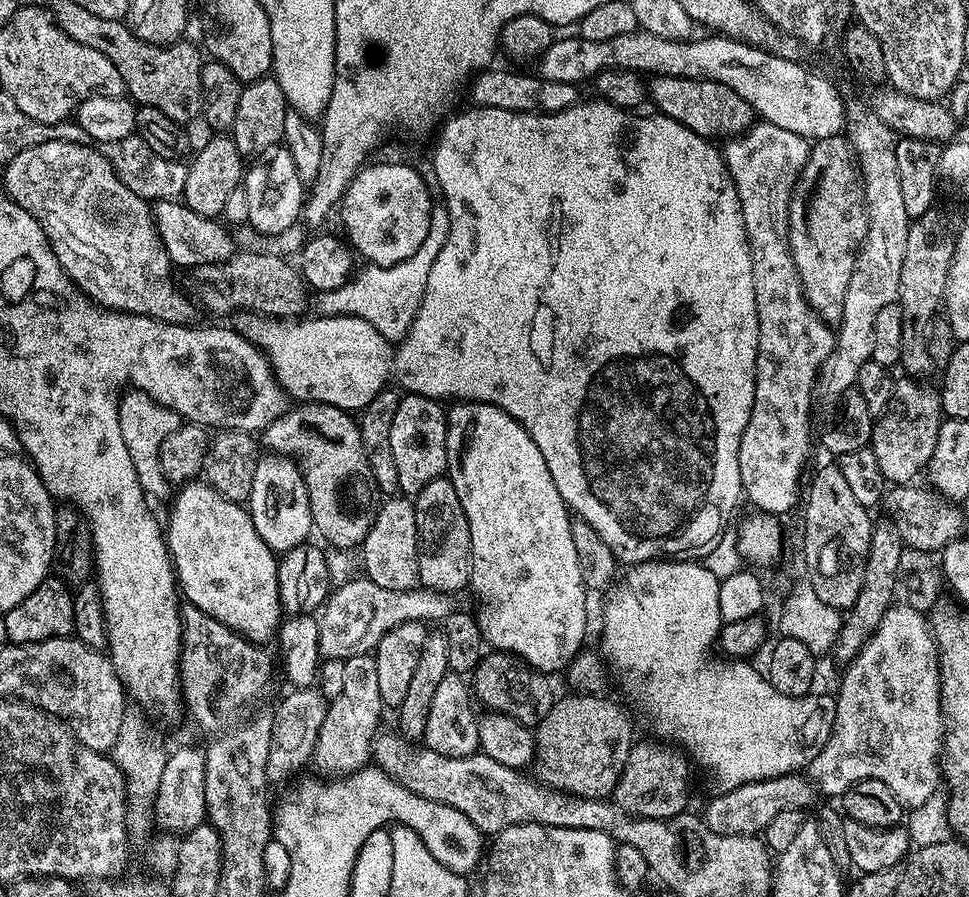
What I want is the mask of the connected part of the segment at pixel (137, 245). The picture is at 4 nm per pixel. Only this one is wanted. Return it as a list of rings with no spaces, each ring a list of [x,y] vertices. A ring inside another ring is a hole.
[[[67,138],[30,146],[22,150],[22,154],[15,156],[9,164],[3,165],[2,186],[8,191],[11,200],[18,202],[22,210],[29,212],[44,227],[44,233],[57,253],[84,260],[79,264],[76,260],[65,259],[64,270],[75,280],[76,287],[91,296],[97,304],[152,316],[155,320],[165,320],[168,324],[191,325],[195,321],[192,319],[196,312],[198,313],[197,305],[187,295],[184,297],[172,281],[174,265],[166,254],[164,243],[160,241],[149,201],[130,190],[130,186],[124,184],[122,176],[114,167],[113,161],[108,161],[99,151],[103,152],[99,147],[73,142]]]

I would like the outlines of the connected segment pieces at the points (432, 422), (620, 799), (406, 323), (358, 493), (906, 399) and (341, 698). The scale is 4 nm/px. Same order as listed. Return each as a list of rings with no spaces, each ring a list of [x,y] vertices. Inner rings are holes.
[[[411,394],[400,396],[394,423],[390,425],[390,454],[394,454],[394,463],[398,469],[398,486],[403,495],[414,498],[422,489],[430,486],[430,482],[447,473],[447,429],[446,408],[441,401]]]
[[[637,739],[632,745],[630,754],[626,758],[626,766],[618,778],[618,786],[612,791],[611,799],[628,816],[650,818],[651,820],[665,820],[671,816],[679,816],[688,805],[688,764],[690,760],[679,747],[669,746],[659,739]]]
[[[443,206],[433,207],[430,214],[430,230],[426,234],[426,239],[422,241],[422,246],[418,246],[418,250],[414,250],[414,254],[410,254],[410,258],[389,268],[376,268],[374,272],[376,288],[345,286],[325,295],[323,300],[328,307],[325,309],[344,314],[349,311],[348,300],[353,300],[356,303],[354,314],[375,326],[378,335],[384,336],[390,342],[403,340],[418,314],[420,303],[426,294],[426,278],[430,278],[430,266],[434,266],[434,258],[438,258],[438,250],[442,250],[446,234],[450,234],[448,210]]]
[[[304,402],[299,406],[294,406],[285,411],[284,415],[280,416],[272,424],[268,425],[267,428],[263,429],[259,433],[258,440],[261,445],[264,444],[268,447],[267,451],[272,454],[291,454],[298,461],[303,474],[304,481],[306,482],[306,490],[308,491],[308,501],[310,502],[310,514],[312,515],[312,523],[317,533],[321,532],[330,543],[333,544],[333,549],[336,550],[348,550],[344,548],[352,548],[355,546],[363,545],[366,534],[370,530],[370,526],[374,526],[374,518],[382,503],[382,493],[379,488],[376,487],[374,482],[374,470],[370,470],[370,462],[368,461],[368,455],[366,450],[362,446],[362,434],[360,433],[359,423],[354,419],[353,413],[344,412],[338,406],[330,406],[329,404],[318,404],[315,402]]]
[[[900,378],[893,383],[892,397],[887,408],[875,417],[872,426],[870,446],[874,450],[874,458],[878,458],[878,467],[882,469],[885,481],[892,486],[908,486],[913,483],[916,475],[923,473],[934,454],[934,446],[938,446],[938,430],[942,423],[940,393],[928,382],[916,378]]]
[[[375,655],[351,656],[350,659],[344,661],[344,669],[346,674],[344,675],[342,694],[338,694],[338,698],[330,701],[324,709],[322,730],[318,730],[318,742],[311,758],[311,763],[316,764],[317,770],[325,772],[320,774],[328,778],[351,776],[352,773],[357,772],[359,768],[363,768],[369,763],[372,741],[378,732],[376,727],[380,724],[380,712],[385,711],[378,690],[378,670],[376,669]]]

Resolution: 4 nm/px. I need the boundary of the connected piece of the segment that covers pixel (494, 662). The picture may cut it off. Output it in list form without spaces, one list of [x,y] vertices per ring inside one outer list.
[[[489,651],[482,659],[475,672],[470,676],[470,688],[475,699],[485,705],[487,711],[497,712],[503,716],[514,718],[518,722],[535,726],[550,714],[554,703],[552,684],[547,675],[512,655],[511,652]]]

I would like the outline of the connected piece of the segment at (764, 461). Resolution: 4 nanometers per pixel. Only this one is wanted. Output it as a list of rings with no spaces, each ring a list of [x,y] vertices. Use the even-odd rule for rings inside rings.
[[[767,122],[753,123],[747,132],[725,144],[724,165],[738,190],[750,246],[758,318],[754,406],[738,450],[740,486],[755,511],[783,517],[802,500],[800,475],[812,444],[814,448],[812,392],[814,396],[820,368],[836,346],[835,331],[806,302],[785,236],[792,191],[806,164],[810,144],[803,136]]]

